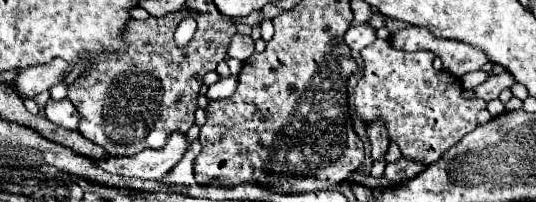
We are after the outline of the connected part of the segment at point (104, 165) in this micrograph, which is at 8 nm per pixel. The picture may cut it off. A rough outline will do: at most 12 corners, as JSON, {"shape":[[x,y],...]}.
{"shape":[[173,133],[163,149],[95,161],[107,173],[157,181],[189,149]]}

